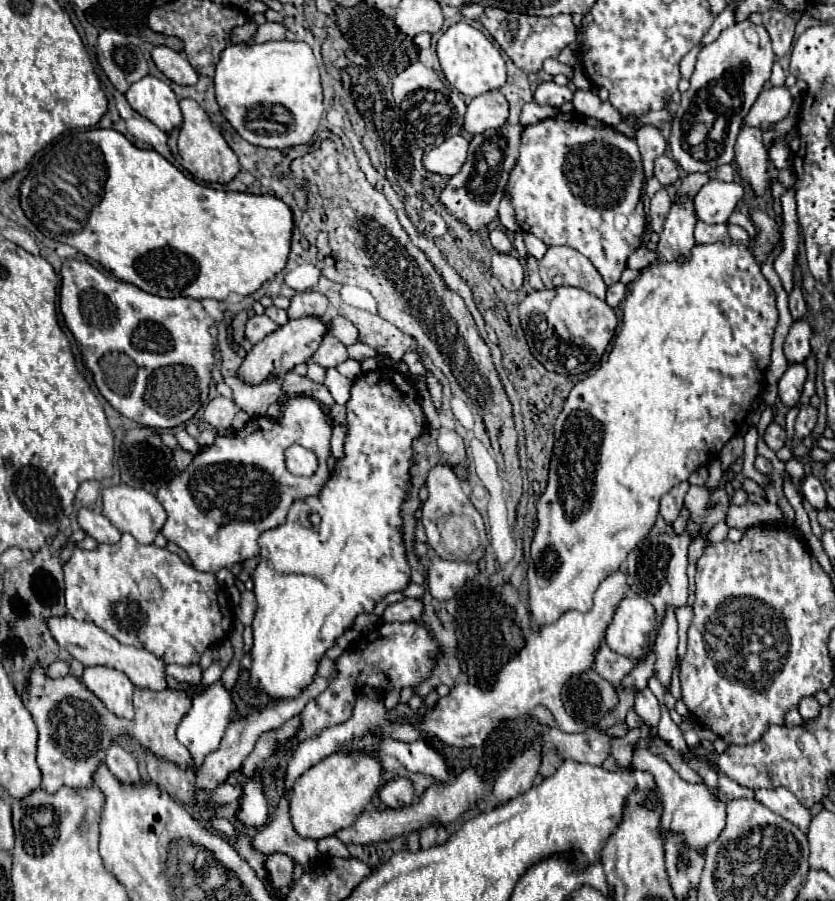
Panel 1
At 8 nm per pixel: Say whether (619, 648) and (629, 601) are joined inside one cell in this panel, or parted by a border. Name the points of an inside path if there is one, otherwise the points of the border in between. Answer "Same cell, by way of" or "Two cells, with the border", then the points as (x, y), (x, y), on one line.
Same cell, by way of (623, 647), (635, 633)

